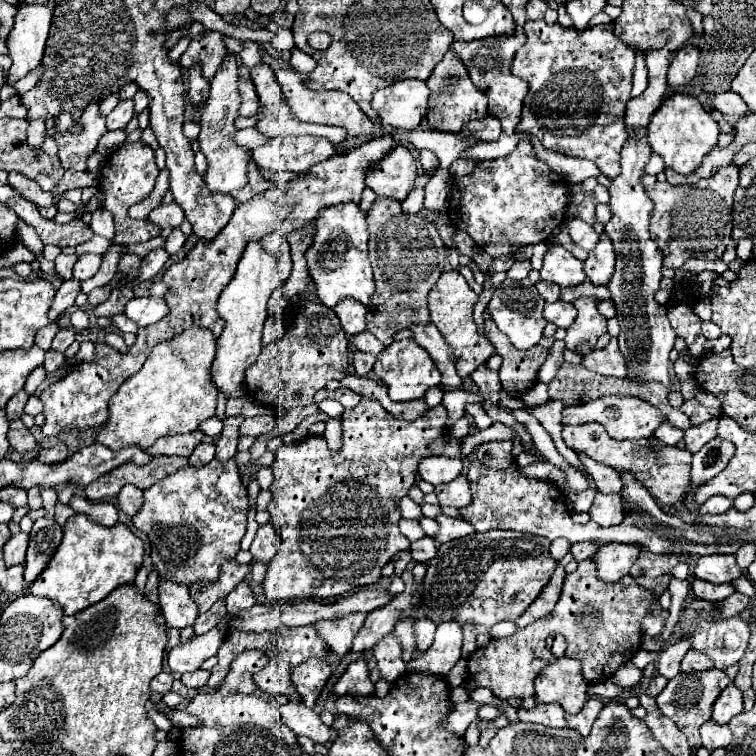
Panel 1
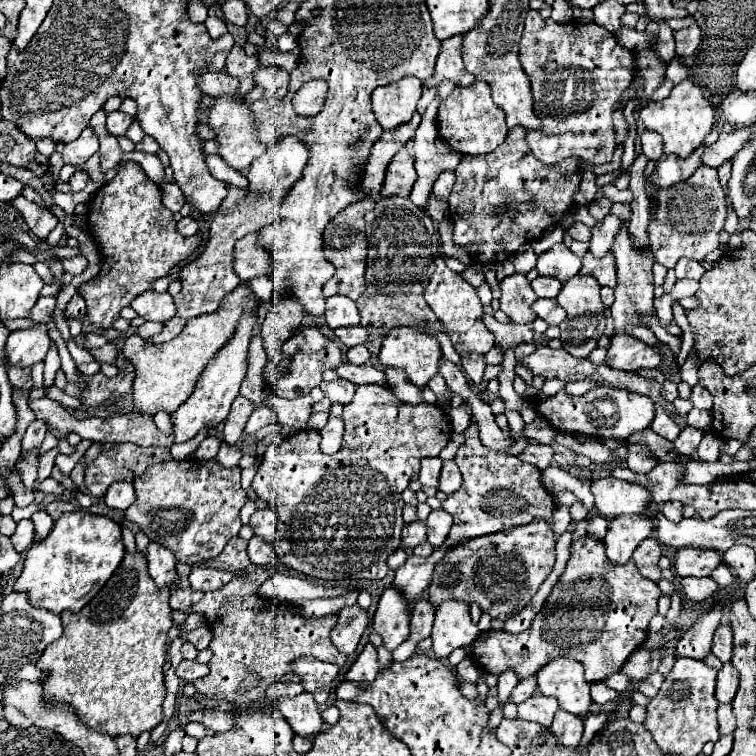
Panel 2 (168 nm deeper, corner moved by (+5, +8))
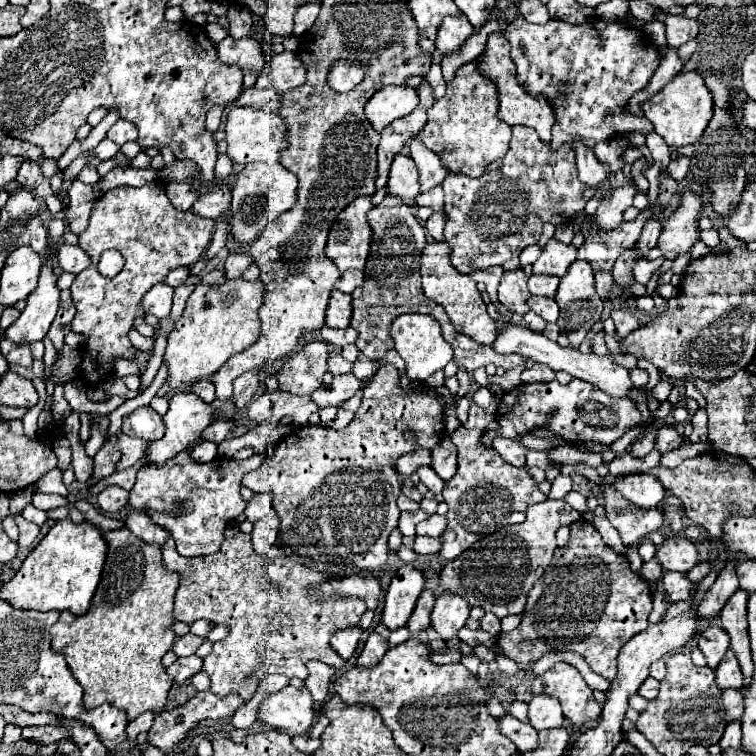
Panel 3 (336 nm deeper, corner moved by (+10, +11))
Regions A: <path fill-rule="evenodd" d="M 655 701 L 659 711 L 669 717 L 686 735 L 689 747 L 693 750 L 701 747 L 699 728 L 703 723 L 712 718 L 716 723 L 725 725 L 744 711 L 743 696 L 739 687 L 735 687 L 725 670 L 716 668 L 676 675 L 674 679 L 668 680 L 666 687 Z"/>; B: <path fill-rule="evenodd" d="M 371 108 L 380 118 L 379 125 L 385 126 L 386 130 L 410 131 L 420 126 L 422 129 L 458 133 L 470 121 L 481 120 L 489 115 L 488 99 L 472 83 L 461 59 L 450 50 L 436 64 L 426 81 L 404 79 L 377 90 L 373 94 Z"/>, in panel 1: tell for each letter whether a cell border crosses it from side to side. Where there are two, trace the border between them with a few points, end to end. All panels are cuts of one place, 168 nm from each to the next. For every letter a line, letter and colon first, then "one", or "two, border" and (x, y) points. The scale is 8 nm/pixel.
A: two, border (731, 680), (712, 704), (711, 717)
B: two, border (425, 81), (429, 94), (427, 108), (419, 125)

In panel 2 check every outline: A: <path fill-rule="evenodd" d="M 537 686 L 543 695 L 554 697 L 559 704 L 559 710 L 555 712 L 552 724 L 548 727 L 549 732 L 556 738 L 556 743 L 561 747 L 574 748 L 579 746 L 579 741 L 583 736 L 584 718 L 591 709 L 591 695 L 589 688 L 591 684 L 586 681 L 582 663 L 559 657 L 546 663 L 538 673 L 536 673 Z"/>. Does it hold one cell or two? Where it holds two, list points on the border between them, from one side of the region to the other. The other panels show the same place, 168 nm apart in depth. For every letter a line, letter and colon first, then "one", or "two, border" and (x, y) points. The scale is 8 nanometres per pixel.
A: two, border (559, 708), (569, 713), (578, 714), (583, 718)

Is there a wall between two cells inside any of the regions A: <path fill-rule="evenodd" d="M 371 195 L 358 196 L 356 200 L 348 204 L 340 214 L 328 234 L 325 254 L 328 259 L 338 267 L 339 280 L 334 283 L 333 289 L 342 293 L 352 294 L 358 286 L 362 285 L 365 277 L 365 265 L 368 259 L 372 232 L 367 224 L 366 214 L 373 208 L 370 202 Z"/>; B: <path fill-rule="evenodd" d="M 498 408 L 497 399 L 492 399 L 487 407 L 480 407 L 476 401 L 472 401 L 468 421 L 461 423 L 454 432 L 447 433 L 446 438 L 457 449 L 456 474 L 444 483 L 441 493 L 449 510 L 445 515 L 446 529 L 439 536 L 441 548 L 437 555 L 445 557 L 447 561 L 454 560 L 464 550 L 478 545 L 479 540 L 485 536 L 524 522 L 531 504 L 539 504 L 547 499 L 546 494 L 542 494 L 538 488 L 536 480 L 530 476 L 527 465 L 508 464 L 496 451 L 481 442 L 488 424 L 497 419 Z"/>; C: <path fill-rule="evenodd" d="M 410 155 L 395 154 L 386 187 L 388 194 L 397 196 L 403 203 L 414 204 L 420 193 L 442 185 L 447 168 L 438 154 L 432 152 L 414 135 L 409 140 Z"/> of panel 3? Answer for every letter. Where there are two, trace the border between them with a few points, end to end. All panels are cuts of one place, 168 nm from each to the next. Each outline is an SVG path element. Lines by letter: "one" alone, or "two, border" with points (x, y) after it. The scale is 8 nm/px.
A: one
B: one
C: two, border (409, 155), (416, 166), (421, 192)

